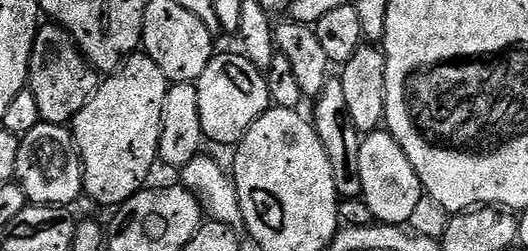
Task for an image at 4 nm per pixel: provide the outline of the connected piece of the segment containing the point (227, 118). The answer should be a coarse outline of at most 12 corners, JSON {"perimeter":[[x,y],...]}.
{"perimeter":[[214,54],[196,81],[208,142],[236,145],[270,110],[266,72]]}

